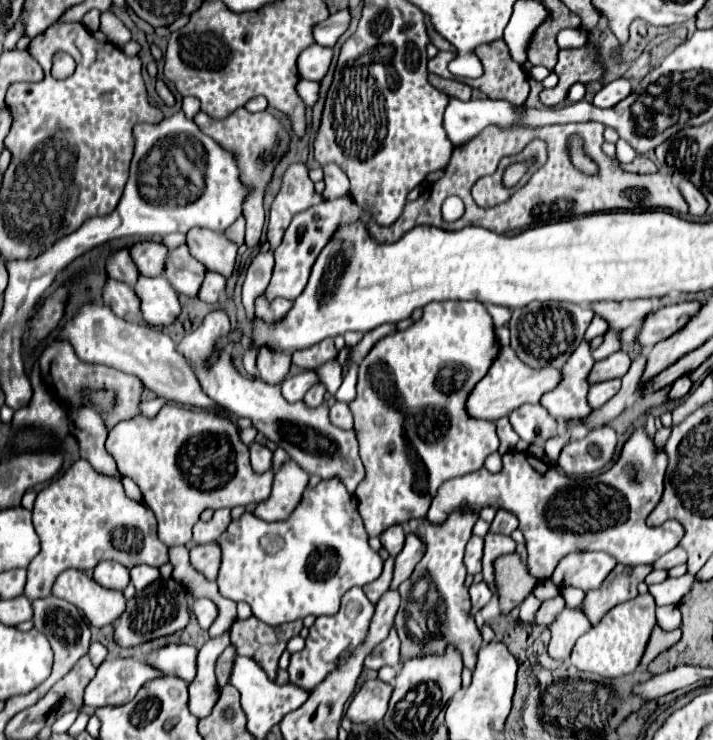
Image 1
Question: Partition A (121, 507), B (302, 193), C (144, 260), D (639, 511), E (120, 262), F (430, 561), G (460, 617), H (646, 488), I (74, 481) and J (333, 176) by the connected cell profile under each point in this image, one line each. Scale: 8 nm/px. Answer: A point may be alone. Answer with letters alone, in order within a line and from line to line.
A I
B
C
D H
E
F G
J

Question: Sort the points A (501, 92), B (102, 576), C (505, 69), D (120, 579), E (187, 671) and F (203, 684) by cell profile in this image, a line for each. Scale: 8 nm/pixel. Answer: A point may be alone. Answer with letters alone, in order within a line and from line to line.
A C
B D
E
F

